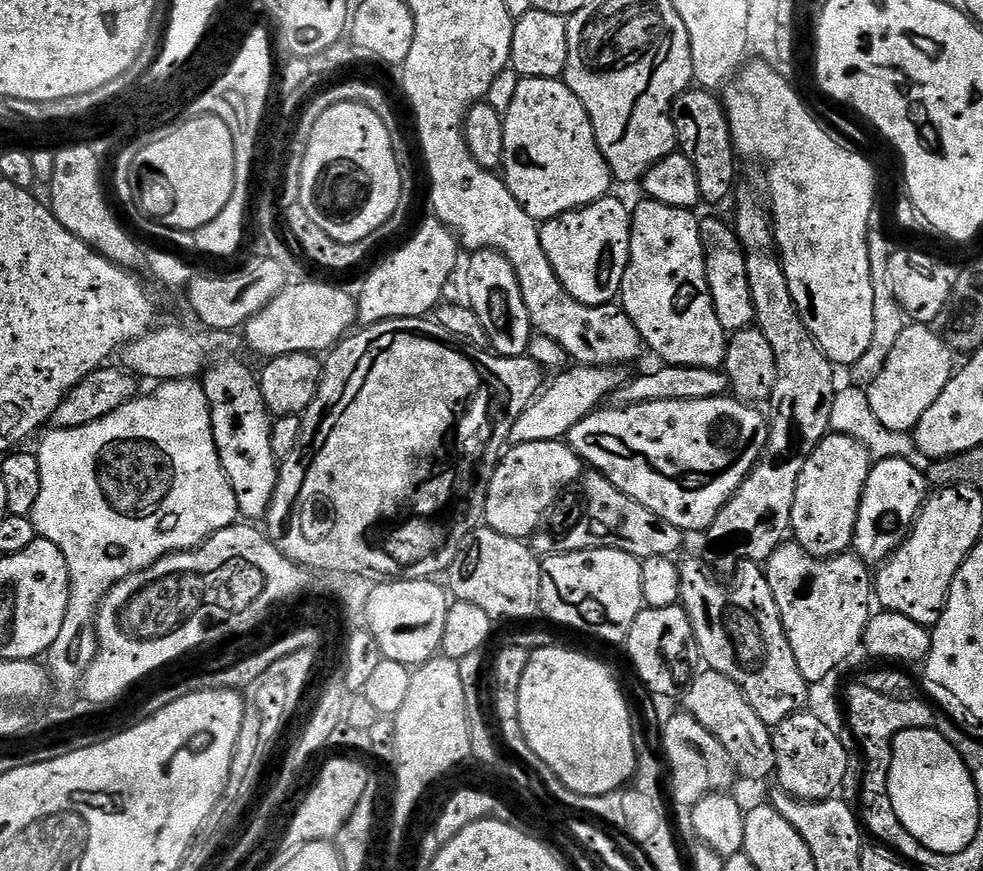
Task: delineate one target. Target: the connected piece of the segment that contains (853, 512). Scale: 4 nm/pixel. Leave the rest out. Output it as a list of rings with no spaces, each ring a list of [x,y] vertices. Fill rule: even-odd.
[[[829,434],[810,454],[806,466],[802,466],[798,490],[794,490],[791,535],[811,556],[827,560],[852,548],[858,510],[873,463],[866,446],[849,436]]]

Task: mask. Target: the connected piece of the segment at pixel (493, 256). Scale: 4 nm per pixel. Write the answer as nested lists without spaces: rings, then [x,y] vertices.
[[[483,248],[467,257],[468,273],[464,280],[468,283],[468,307],[478,314],[478,322],[482,322],[482,330],[486,330],[488,348],[498,356],[526,356],[534,335],[532,319],[526,310],[526,302],[522,298],[522,286],[518,286],[518,274],[514,274],[514,266],[500,252],[492,248]]]

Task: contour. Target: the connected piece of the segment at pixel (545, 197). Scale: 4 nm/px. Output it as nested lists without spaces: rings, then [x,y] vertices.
[[[530,78],[529,80],[521,79],[518,91],[514,94],[514,102],[510,102],[510,110],[503,113],[504,117],[504,162],[502,165],[502,179],[507,184],[510,194],[514,194],[514,198],[518,198],[518,206],[522,206],[522,210],[526,210],[526,214],[530,214],[530,218],[534,218],[538,222],[553,220],[555,216],[561,216],[567,212],[572,212],[575,208],[585,208],[588,204],[593,204],[596,200],[600,200],[603,196],[609,195],[613,191],[614,181],[612,171],[606,162],[606,158],[602,154],[602,150],[596,141],[594,134],[594,126],[590,122],[590,118],[586,114],[586,110],[582,106],[580,99],[574,95],[564,83],[563,79],[547,80],[546,78]]]

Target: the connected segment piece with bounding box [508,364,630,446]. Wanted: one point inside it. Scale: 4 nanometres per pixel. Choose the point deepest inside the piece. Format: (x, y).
(580, 390)

